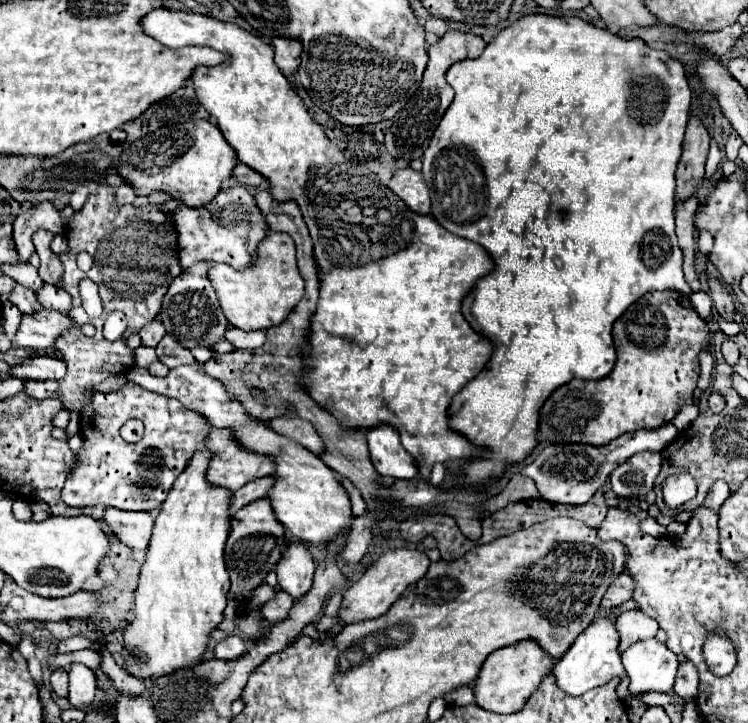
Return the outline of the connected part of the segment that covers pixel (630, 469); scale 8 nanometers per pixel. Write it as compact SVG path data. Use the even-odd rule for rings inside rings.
M658 452L634 454L610 474L612 490L620 498L630 498L634 496L634 492L636 496L646 496L654 486L654 480L660 472L660 464L662 456Z

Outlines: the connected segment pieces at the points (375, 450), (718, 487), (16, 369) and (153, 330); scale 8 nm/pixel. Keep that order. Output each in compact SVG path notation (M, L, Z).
M378 424L378 428L368 428L368 448L374 468L382 476L394 478L414 478L418 468L414 458L402 448L398 430L390 424Z
M718 480L718 482L714 482L712 488L708 490L708 496L706 496L704 506L706 506L706 508L714 508L714 510L718 512L718 508L724 504L724 500L726 500L728 496L730 496L730 488L728 488L722 480Z
M36 356L20 366L12 366L10 372L20 380L60 380L66 376L66 362L52 356Z
M150 320L142 330L140 330L140 336L142 336L142 344L144 346L156 346L162 338L164 338L164 328L162 328L162 322L160 320Z

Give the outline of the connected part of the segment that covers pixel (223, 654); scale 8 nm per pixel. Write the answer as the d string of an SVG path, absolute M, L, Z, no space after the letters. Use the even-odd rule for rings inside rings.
M226 636L214 648L214 656L220 660L238 660L246 654L246 642L240 636Z

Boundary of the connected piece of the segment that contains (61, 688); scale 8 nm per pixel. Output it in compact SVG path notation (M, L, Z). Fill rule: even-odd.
M56 668L50 676L50 684L58 696L66 696L68 694L68 672L64 668Z

